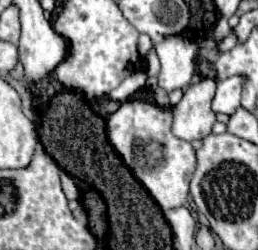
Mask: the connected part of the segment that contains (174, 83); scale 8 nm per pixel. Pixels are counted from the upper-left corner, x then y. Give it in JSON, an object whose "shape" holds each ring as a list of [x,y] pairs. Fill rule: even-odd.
{"shape":[[[172,35],[156,45],[156,53],[162,68],[162,80],[159,80],[158,86],[168,94],[175,89],[184,89],[196,73],[196,43],[180,35]]]}

